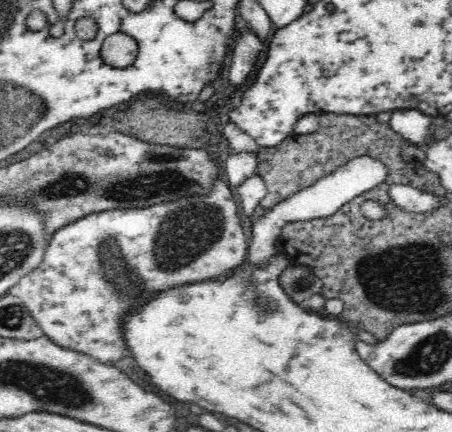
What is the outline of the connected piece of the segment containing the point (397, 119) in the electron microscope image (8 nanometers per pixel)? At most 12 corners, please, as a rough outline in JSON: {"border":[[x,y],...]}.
{"border":[[416,109],[393,111],[389,125],[398,137],[424,149],[432,119]]}

